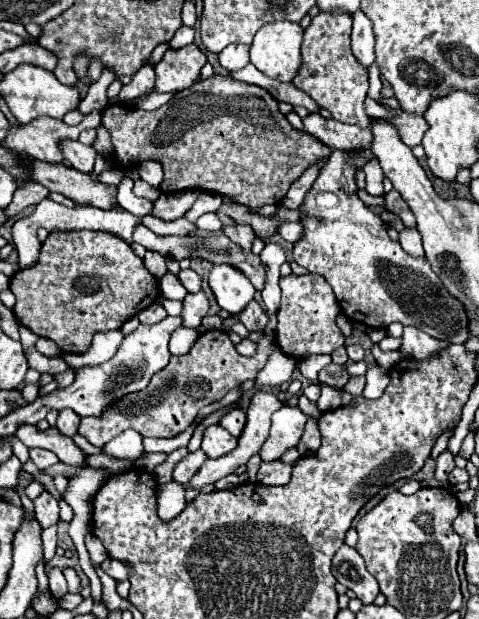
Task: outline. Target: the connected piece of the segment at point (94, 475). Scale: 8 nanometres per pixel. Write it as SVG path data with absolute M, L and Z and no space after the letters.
M85 467L81 473L77 475L67 475L67 491L63 493L63 499L69 503L69 507L73 509L75 517L69 523L69 535L73 539L73 545L77 549L79 555L79 563L81 569L85 571L85 575L89 577L91 585L91 596L94 603L102 603L102 587L91 561L89 561L89 553L85 549L85 535L91 531L91 507L93 507L93 493L97 493L97 489L101 489L101 485L111 477L109 471L105 469L93 469L93 467Z

